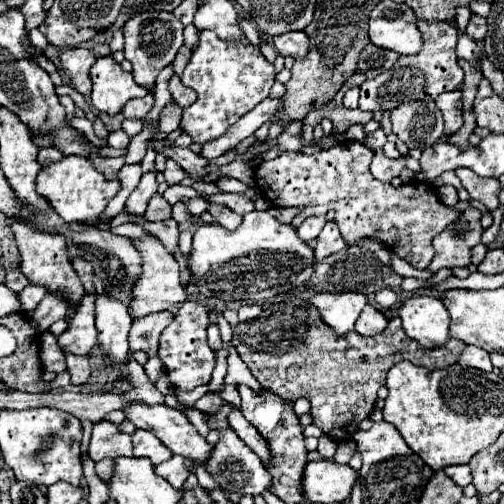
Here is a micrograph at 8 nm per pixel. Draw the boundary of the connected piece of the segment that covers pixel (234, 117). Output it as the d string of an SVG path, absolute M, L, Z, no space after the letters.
M202 31L200 43L192 51L192 59L180 79L198 95L198 101L184 109L180 129L188 133L194 143L204 145L226 133L228 127L232 127L242 115L246 115L260 101L264 101L264 97L268 97L276 81L276 71L274 65L262 55L262 51L246 37L232 43L216 37L214 31Z

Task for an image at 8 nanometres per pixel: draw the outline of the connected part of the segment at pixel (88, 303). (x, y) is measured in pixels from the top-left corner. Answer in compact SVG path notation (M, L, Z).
M84 295L76 313L70 321L66 333L58 337L58 345L64 353L72 355L88 355L90 349L96 345L96 327L94 327L94 301L96 295Z

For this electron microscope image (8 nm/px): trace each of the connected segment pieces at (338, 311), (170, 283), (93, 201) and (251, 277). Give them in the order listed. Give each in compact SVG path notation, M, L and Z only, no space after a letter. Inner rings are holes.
M318 293L308 299L320 311L320 319L330 325L336 333L344 335L354 331L354 323L360 311L366 307L368 299L362 293Z
M146 237L146 239L132 239L132 245L142 255L142 273L136 279L136 285L132 287L132 301L128 305L128 313L132 319L146 317L156 311L166 311L172 305L180 305L186 301L186 287L180 285L180 273L176 259L160 245L160 239Z
M68 155L52 165L46 165L40 169L36 179L36 191L52 205L52 209L64 219L64 221L84 221L86 217L100 215L110 199L120 191L120 181L108 181L100 171L94 169L94 165L80 155Z
M252 211L244 215L242 225L234 231L226 231L218 223L200 225L194 233L188 265L204 297L262 305L266 301L282 301L286 291L292 291L312 277L314 251L300 241L292 225L278 223L266 211Z

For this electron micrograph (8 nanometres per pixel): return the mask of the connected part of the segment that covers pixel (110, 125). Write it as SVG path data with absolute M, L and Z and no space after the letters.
M98 113L98 117L104 121L106 129L108 131L116 131L122 127L122 121L124 121L124 115L118 113L118 115L106 115L106 113Z

